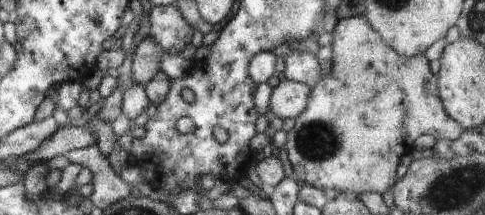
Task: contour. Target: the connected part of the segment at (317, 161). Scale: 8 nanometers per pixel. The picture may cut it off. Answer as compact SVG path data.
M364 16L342 18L337 21L333 31L334 41L331 44L333 49L331 73L330 75L319 75L316 87L311 89L306 109L298 117L295 117L294 127L287 133L285 148L288 151L288 159L292 164L292 171L294 171L293 177L300 181L300 183L310 184L321 190L351 191L357 195L374 191L375 193L384 195L394 185L394 181L396 181L396 167L398 167L400 157L408 149L412 149L414 141L420 135L432 135L435 140L442 139L442 137L446 140L458 140L464 135L465 131L458 121L454 121L454 118L449 116L448 111L445 109L444 103L441 101L440 87L437 85L437 75L430 70L430 66L428 66L429 61L424 54L416 57L404 57L398 54L389 45L386 45L381 34L369 24L369 21L366 21Z

